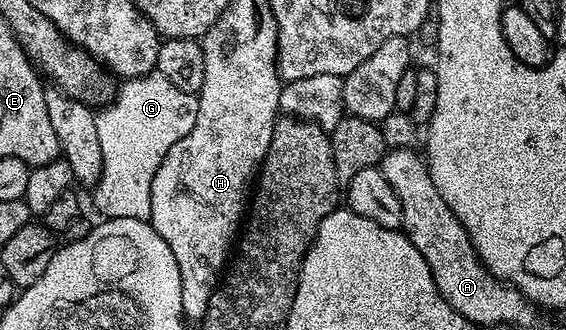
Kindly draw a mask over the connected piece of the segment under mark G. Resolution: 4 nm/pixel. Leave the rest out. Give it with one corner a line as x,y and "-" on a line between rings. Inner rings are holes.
158,72
143,74
141,78
130,78
119,83
118,89
107,106
95,111
98,126
98,144
102,146
102,172
100,180
91,191
96,206
104,218
143,218
151,219
150,188
154,184
154,172
158,172
158,164
194,128
194,120
198,120
198,97
174,88
166,76

